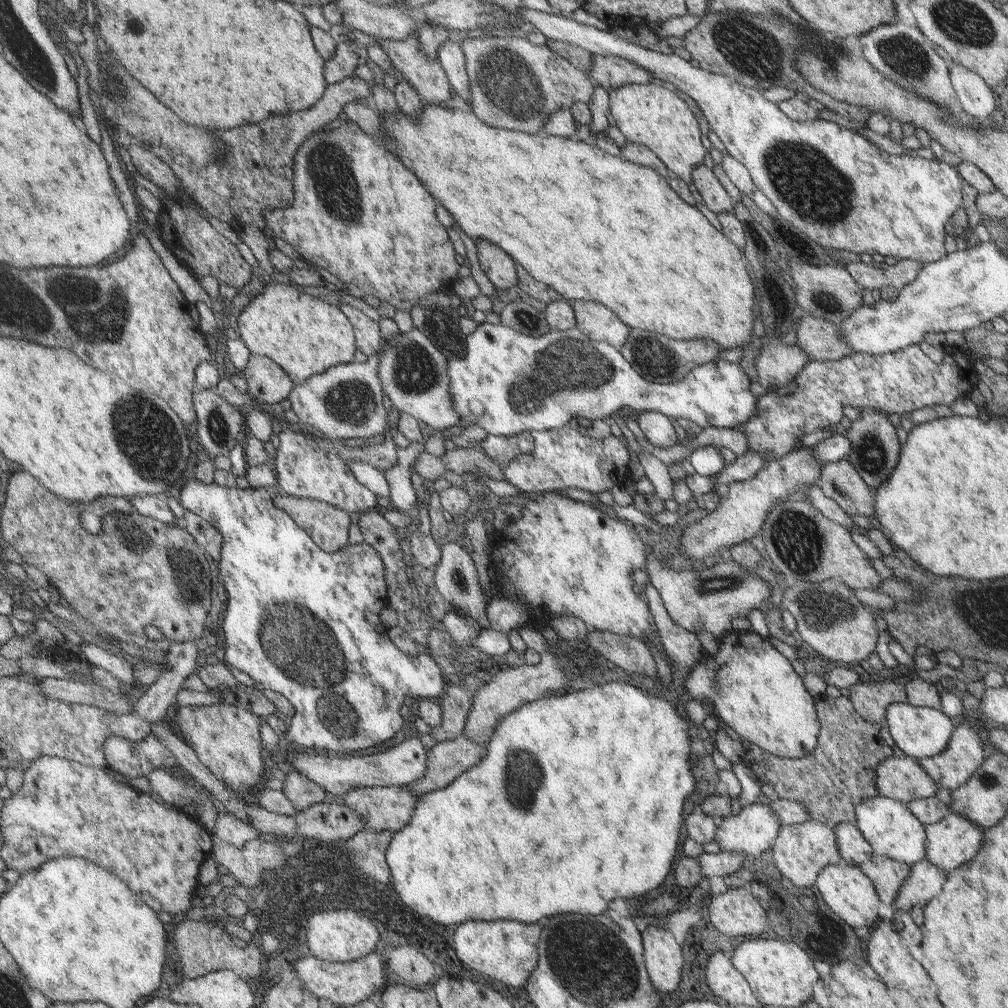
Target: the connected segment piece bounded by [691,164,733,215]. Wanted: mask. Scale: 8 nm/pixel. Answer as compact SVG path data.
M700 164L694 168L691 178L695 190L697 190L701 200L703 200L703 204L711 212L714 212L716 215L733 212L733 203L730 201L729 195L713 173L711 173L711 169Z

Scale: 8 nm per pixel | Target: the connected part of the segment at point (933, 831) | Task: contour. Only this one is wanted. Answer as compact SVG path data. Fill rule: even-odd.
M953 812L933 825L926 825L925 833L924 858L936 869L941 869L943 874L971 860L983 838L983 830Z

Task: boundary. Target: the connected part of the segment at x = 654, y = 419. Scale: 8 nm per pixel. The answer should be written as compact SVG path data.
M653 411L637 413L639 414L638 426L649 444L653 444L657 448L669 448L677 442L673 426L665 415Z

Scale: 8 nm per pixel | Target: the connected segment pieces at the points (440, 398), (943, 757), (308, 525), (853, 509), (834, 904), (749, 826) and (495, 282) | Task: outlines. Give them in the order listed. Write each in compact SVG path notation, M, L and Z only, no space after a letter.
M416 328L399 336L384 349L380 356L380 377L391 406L410 414L416 421L425 422L433 430L447 430L461 423L448 391L449 377L443 354Z
M957 726L953 730L949 746L945 750L938 755L933 755L929 759L919 759L918 764L933 778L936 788L941 787L954 791L956 788L962 787L970 776L978 770L984 758L985 746L981 746L979 736L971 728L967 728L967 726Z
M279 490L274 492L274 503L328 553L336 553L350 545L351 516L347 511L323 501L296 497Z
M848 459L824 464L818 487L847 515L873 516L873 496Z
M841 863L825 866L816 876L815 886L829 910L850 927L867 928L877 920L877 906L879 906L877 893L870 880L859 870L858 865Z
M760 798L750 806L741 807L738 814L716 819L714 840L720 851L739 853L746 855L745 858L757 858L763 850L771 848L780 828L778 814L771 810L769 802Z
M476 238L477 258L481 270L489 282L499 291L506 291L516 285L515 265L510 256L489 242L479 242Z

